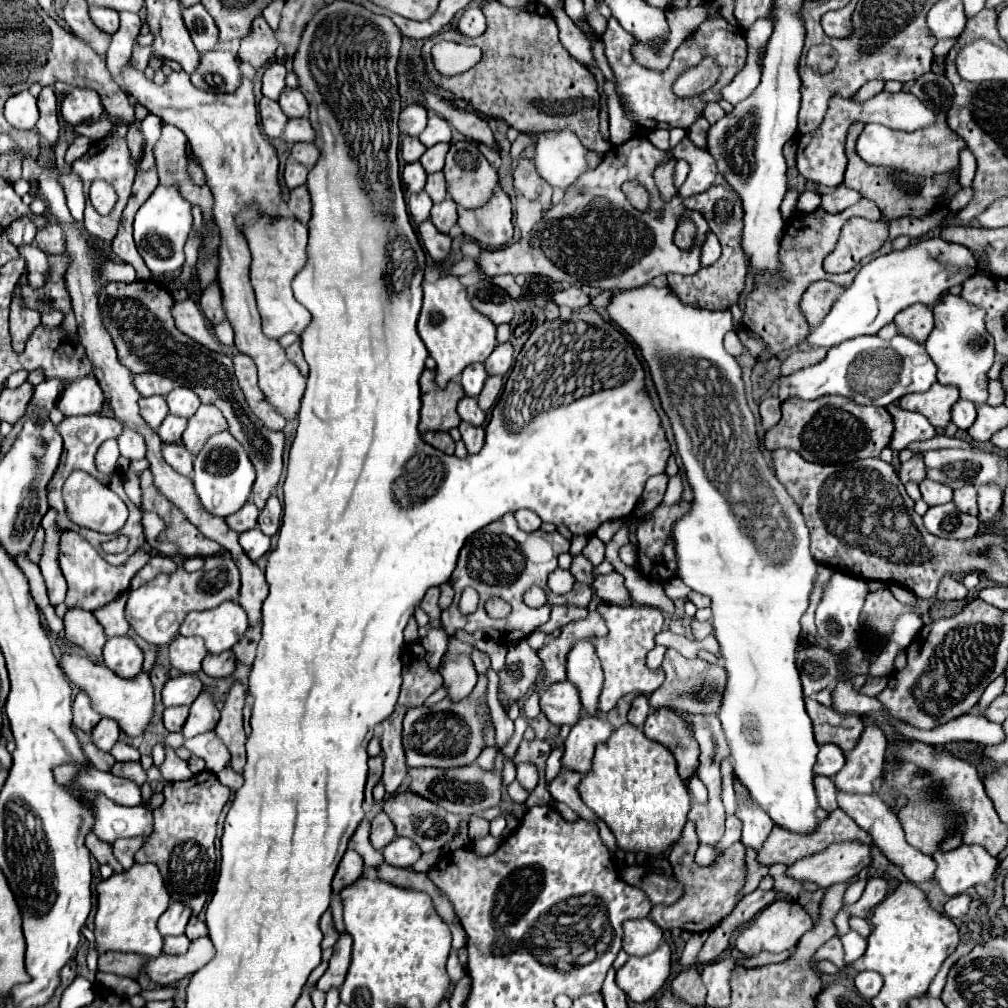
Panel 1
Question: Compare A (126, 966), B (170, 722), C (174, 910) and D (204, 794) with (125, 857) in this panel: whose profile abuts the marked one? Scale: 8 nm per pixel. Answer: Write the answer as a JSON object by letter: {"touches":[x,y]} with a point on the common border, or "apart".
{"A":"apart","B":"apart","C":"apart","D":{"touches":[138,849]}}

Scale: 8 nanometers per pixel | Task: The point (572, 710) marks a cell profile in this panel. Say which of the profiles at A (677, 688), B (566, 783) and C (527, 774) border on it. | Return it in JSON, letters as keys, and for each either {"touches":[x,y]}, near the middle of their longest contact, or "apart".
{"A":"apart","B":"apart","C":"apart"}

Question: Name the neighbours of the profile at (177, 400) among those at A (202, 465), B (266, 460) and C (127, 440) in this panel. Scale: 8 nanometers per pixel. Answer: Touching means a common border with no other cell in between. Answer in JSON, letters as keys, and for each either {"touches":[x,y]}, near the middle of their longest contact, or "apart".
{"A":"apart","B":{"touches":[191,389]},"C":"apart"}

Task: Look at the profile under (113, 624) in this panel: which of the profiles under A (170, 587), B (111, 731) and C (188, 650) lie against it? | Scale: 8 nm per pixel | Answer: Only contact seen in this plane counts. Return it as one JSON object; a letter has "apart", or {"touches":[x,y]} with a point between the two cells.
{"A":{"touches":[124,611]},"B":"apart","C":"apart"}

